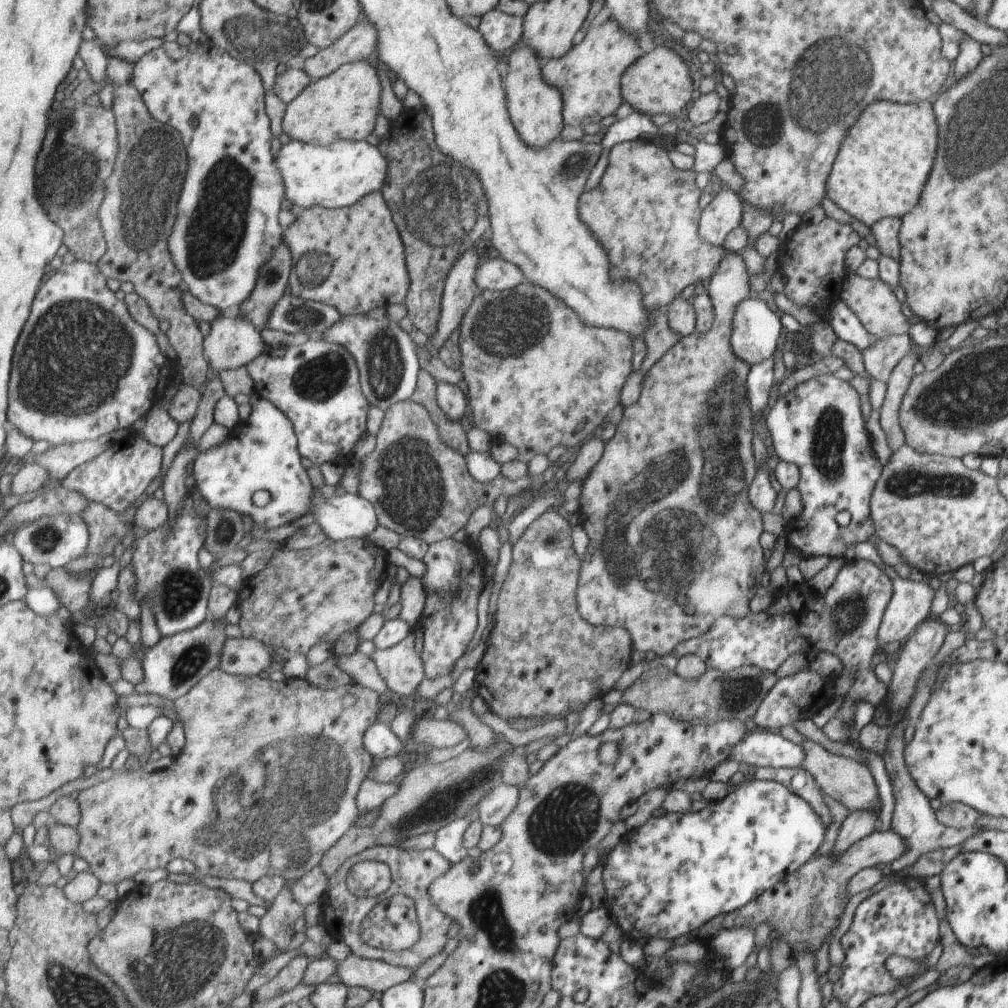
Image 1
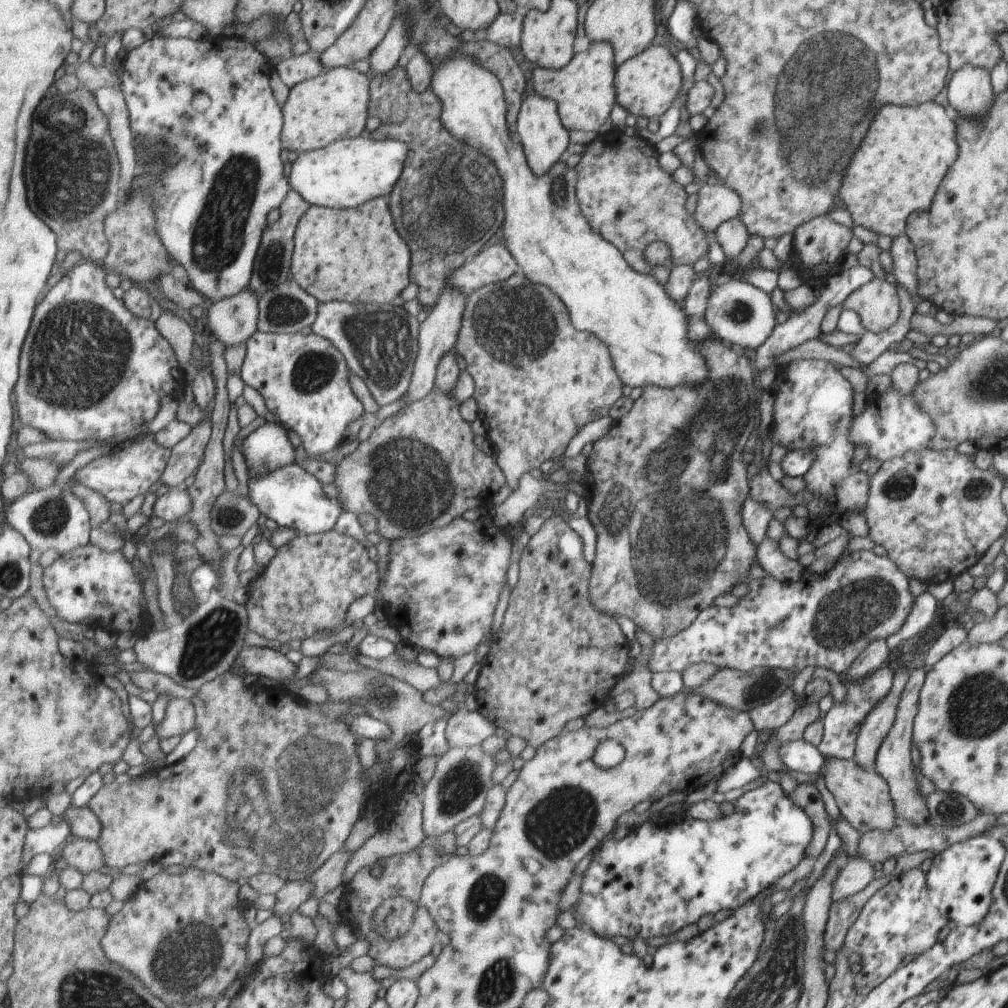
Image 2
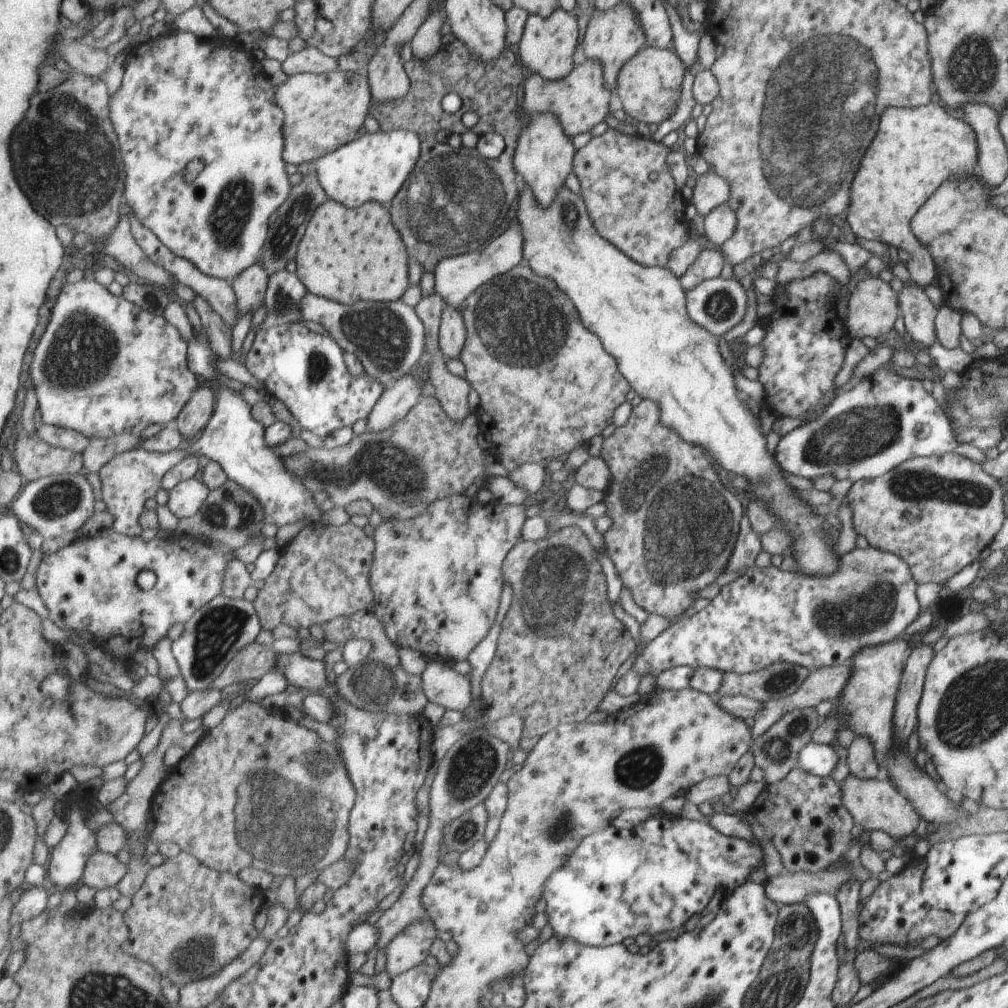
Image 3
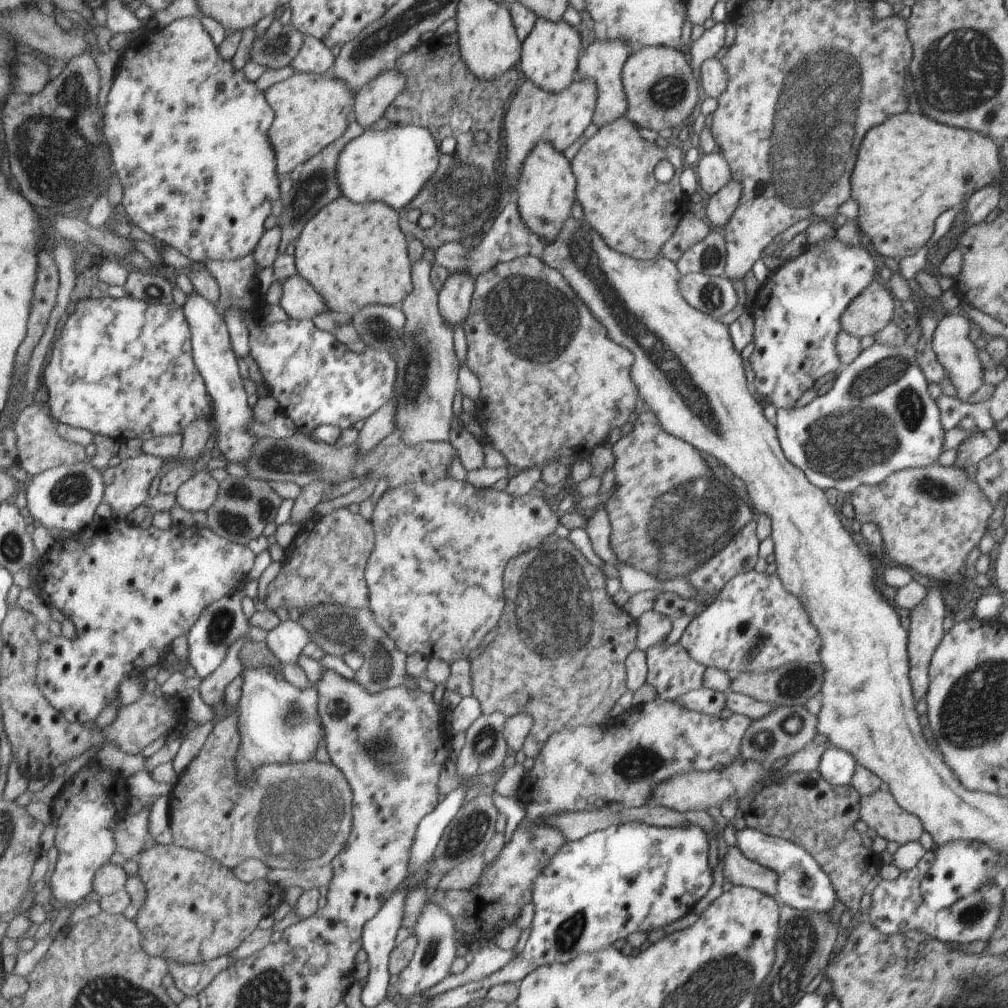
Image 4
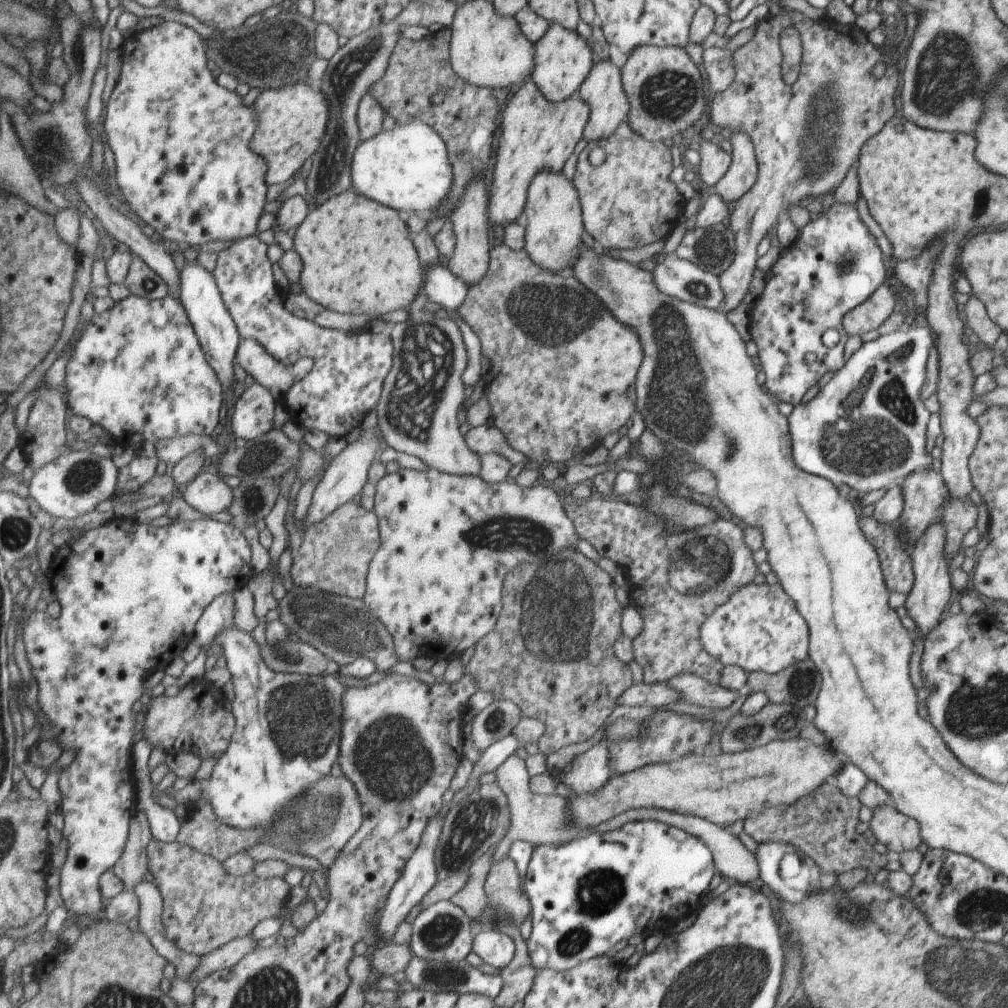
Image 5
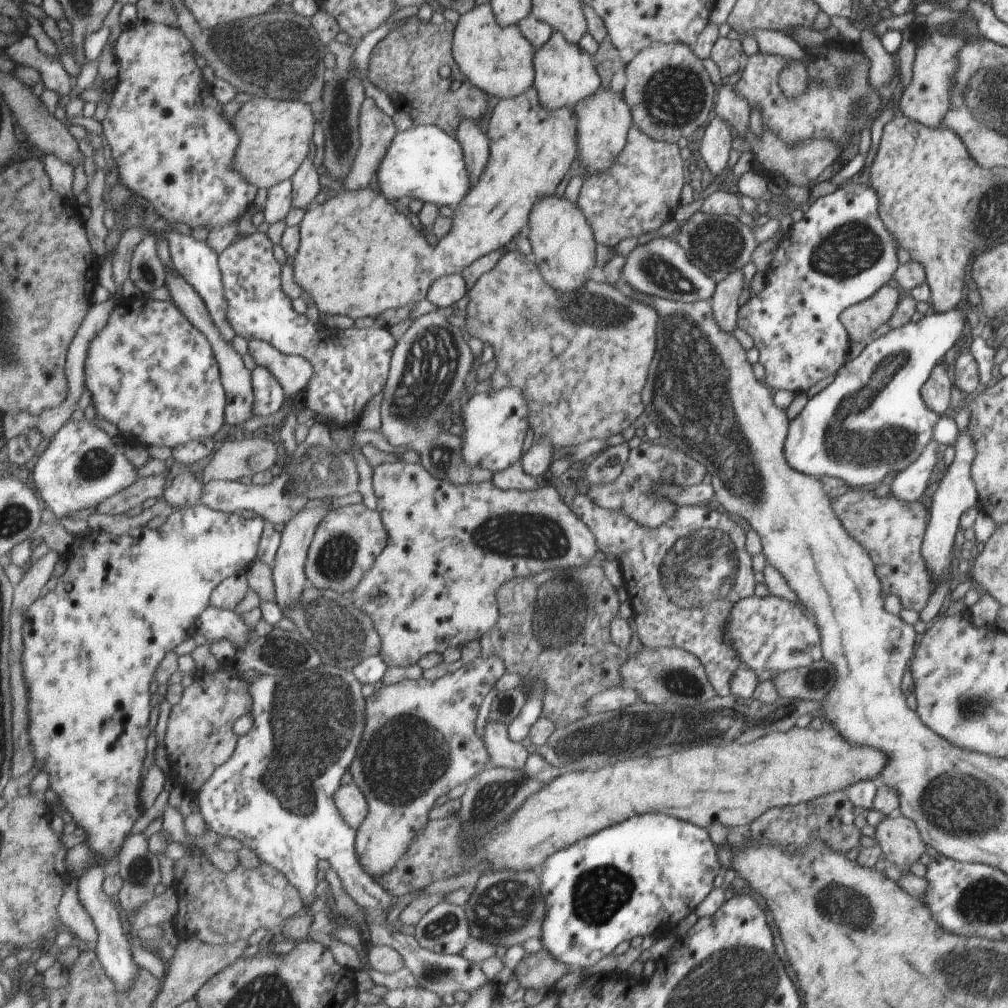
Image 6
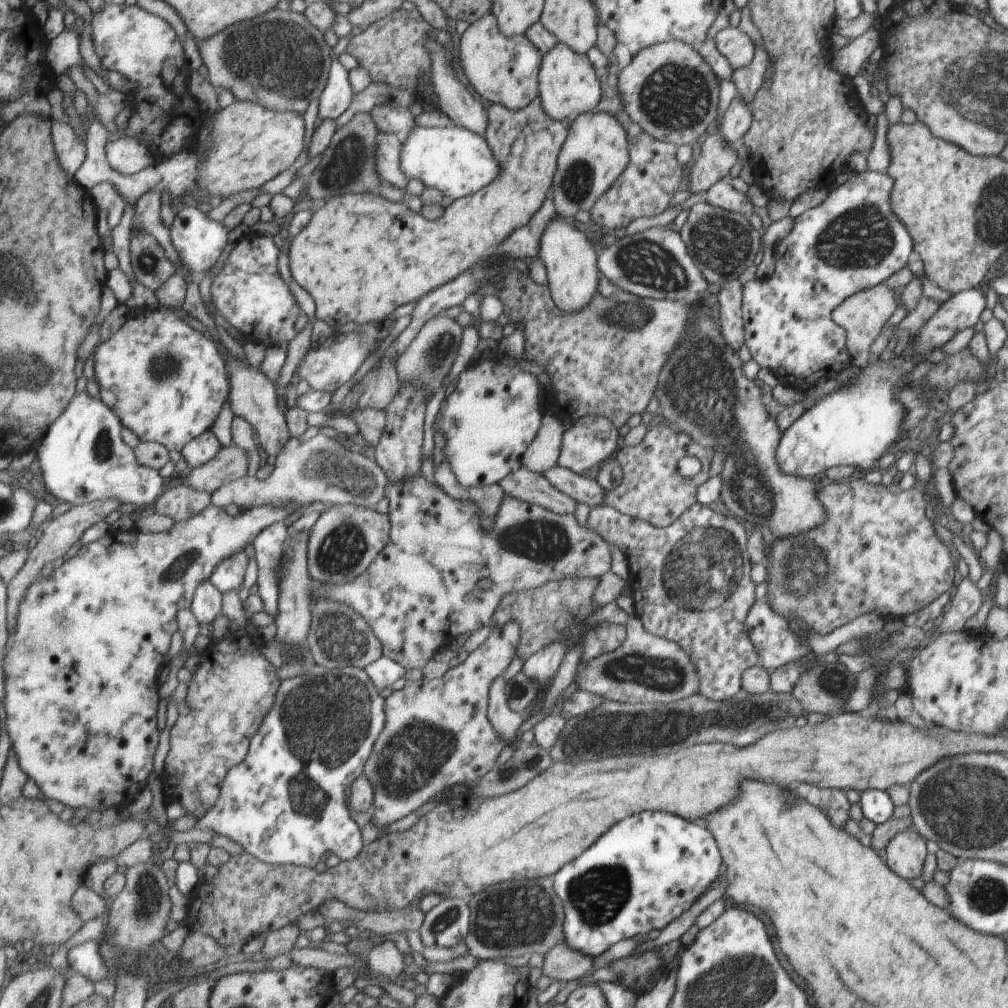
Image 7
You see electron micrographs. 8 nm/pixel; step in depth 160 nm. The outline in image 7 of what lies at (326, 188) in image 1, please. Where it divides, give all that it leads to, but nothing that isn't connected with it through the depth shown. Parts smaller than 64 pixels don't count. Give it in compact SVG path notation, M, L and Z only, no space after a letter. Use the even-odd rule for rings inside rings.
M455 125L453 128L416 128L403 144L401 167L407 179L421 180L425 188L441 190L457 201L493 184L505 172L486 136Z

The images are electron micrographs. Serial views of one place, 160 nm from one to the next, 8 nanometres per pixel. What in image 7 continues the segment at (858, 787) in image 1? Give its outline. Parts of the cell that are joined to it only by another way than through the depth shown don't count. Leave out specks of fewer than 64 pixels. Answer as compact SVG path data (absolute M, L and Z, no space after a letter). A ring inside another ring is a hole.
M913 828L895 834L885 848L889 870L897 870L901 878L909 880L919 876L925 854L925 842Z

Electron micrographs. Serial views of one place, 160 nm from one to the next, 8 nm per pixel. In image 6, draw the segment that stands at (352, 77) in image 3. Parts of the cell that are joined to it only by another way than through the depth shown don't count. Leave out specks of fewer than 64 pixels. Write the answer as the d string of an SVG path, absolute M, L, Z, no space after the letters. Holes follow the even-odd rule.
M256 95L241 106L234 120L241 135L234 167L248 183L258 188L270 189L280 182L291 180L311 154L317 119L308 102Z

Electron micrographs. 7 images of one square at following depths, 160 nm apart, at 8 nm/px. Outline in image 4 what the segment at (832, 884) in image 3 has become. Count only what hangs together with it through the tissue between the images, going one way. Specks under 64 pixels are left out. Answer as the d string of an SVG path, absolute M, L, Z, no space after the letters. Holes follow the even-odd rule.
M736 846L728 848L725 855L720 854L720 859L724 862L722 874L732 885L751 887L770 897L776 896L778 878L775 872L750 861Z

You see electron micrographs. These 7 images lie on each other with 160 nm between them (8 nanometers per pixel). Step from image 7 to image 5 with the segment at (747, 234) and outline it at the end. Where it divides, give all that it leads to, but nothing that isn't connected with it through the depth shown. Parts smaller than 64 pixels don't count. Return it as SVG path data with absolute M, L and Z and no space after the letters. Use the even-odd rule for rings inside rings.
M717 223L705 228L689 228L675 254L681 259L719 276L734 252L734 238L727 223Z

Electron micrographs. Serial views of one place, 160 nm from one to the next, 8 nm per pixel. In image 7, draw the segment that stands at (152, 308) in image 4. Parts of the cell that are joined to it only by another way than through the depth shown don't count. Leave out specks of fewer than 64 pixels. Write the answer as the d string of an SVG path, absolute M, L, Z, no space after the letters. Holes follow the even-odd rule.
M170 310L129 313L126 323L98 347L94 371L102 399L120 416L124 426L140 441L159 442L169 451L182 452L189 442L211 430L223 406L230 400L228 367L217 344Z

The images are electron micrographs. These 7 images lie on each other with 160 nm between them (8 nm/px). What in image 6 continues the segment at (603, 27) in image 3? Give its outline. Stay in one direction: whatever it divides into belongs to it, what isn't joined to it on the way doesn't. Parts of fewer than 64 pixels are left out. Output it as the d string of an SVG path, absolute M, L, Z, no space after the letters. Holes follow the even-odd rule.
M599 88L592 96L573 106L573 114L578 118L576 139L580 165L586 166L590 175L601 173L615 164L616 156L626 144L625 134L628 134L632 117L629 109L622 92L615 93L609 88Z

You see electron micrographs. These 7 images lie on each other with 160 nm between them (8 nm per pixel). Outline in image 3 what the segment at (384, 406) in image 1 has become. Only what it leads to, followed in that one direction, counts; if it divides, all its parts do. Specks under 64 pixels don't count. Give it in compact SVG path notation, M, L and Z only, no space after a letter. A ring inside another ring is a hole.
M310 291L301 302L303 320L322 325L346 352L353 352L363 362L366 374L381 380L388 388L409 375L411 368L425 357L426 328L416 308L405 302L357 302L353 306L327 300Z

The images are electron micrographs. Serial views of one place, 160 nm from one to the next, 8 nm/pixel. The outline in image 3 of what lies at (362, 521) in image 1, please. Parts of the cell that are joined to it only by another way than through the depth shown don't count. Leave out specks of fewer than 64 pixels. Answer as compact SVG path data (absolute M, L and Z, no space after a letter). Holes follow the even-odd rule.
M211 384L218 390L218 405L209 424L203 430L199 440L184 449L189 456L206 456L219 462L230 480L235 480L247 488L263 506L263 524L276 527L297 524L297 522L321 522L323 510L315 502L312 492L303 484L299 476L293 476L285 460L277 456L266 443L266 429L261 422L251 416L251 406L243 400L241 394L226 387Z

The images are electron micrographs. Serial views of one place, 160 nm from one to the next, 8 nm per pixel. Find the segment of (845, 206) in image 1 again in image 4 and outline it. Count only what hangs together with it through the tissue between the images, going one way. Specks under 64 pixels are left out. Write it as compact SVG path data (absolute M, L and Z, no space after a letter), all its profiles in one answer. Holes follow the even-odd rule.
M902 112L888 116L881 124L872 126L858 146L850 177L850 198L857 202L857 226L881 256L903 258L921 254L933 234L937 234L937 218L941 212L959 204L983 185L1001 178L997 147L989 136L958 129L937 122L923 113Z

